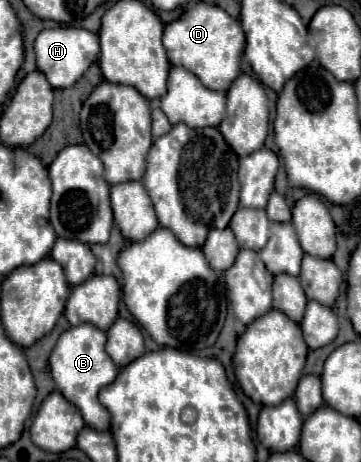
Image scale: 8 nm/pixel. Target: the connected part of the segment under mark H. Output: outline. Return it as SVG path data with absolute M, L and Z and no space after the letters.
M78 27L44 29L34 41L36 65L48 77L48 83L52 87L72 87L84 75L84 71L98 59L98 51L98 35Z

